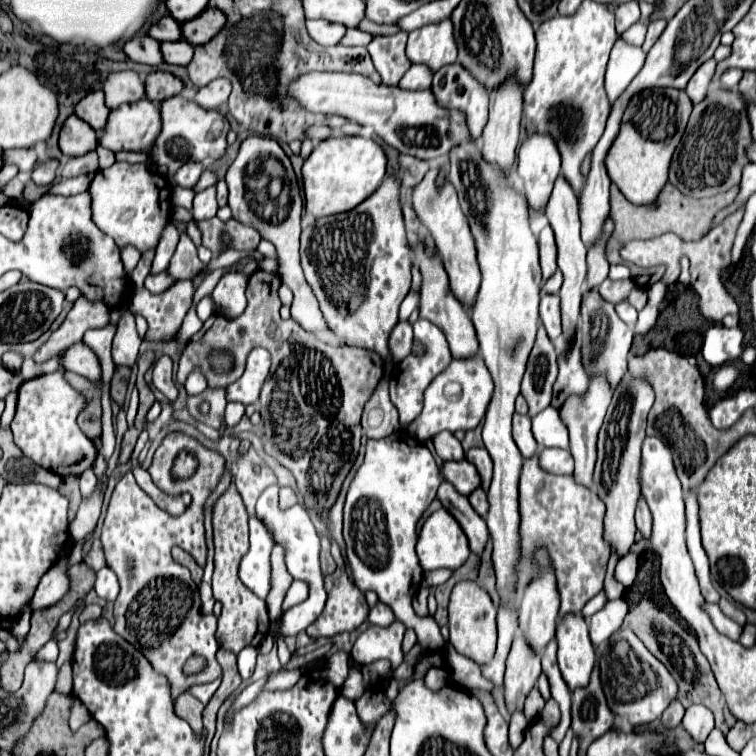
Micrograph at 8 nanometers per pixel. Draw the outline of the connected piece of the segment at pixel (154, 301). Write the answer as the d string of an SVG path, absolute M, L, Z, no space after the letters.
M177 281L167 291L153 295L145 287L133 295L133 311L143 315L149 323L149 341L169 341L181 327L193 303L195 287L191 281Z

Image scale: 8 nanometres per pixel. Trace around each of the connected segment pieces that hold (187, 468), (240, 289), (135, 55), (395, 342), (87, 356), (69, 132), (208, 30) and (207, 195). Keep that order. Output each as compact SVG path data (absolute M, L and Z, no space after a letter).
M181 453L181 455L177 457L177 461L175 461L173 471L175 471L177 477L189 477L189 475L195 471L195 467L197 467L195 457L193 457L193 455L187 455L187 453Z
M227 273L221 277L221 281L217 283L217 287L213 291L213 299L215 299L219 315L233 319L245 311L247 281L249 281L249 277L241 275L241 273Z
M147 35L129 39L125 43L123 51L129 61L139 61L139 63L147 63L147 65L161 65L163 63L159 43Z
M401 321L395 329L393 329L393 333L391 333L391 337L389 337L389 347L391 347L391 351L393 351L393 355L395 355L395 363L399 363L401 359L405 359L409 353L411 353L411 339L413 339L413 328L409 321Z
M73 343L63 357L55 356L51 361L47 361L43 367L45 367L45 373L53 373L53 371L59 371L61 367L65 367L65 371L85 375L87 379L101 377L99 359L97 359L95 351L91 347L87 347L85 343L77 343L77 345Z
M69 115L61 127L59 149L67 157L85 155L91 149L97 149L97 131L93 131L83 119L77 115Z
M207 7L201 15L195 19L189 19L187 23L181 23L181 37L191 45L203 45L223 27L225 15L221 15L219 9Z
M207 187L195 195L195 207L193 207L193 219L213 219L217 213L217 199L215 199L215 187Z

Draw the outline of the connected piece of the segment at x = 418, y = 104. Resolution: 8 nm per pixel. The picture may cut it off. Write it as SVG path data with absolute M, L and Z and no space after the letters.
M313 71L297 77L289 87L287 95L297 101L309 113L341 115L361 127L371 127L377 137L399 153L413 155L423 161L439 159L447 155L455 145L469 139L465 117L461 111L449 111L435 103L431 89L425 91L403 91L399 87L375 85L369 77L357 73L327 73Z

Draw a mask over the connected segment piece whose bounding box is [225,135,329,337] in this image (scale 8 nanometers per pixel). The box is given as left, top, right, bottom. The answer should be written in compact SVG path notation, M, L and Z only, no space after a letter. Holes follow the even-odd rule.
M251 135L247 137L241 147L239 153L235 157L235 161L231 163L231 167L227 169L225 175L227 187L229 187L229 207L233 211L233 219L241 221L243 225L251 225L253 229L257 229L261 233L263 239L271 241L277 249L277 259L279 259L279 279L291 287L293 291L293 303L291 303L291 317L309 333L321 337L321 335L329 335L329 329L321 317L317 299L311 291L311 287L307 285L305 277L303 277L303 269L299 265L299 235L301 235L301 211L303 211L303 201L301 201L301 193L299 193L299 185L291 167L289 157L285 155L285 151L279 147L279 143L275 139L269 137L261 137L261 135ZM263 159L263 163L267 161L267 173L263 171L263 185L257 179L249 179L247 177L247 167L253 161ZM279 181L279 185L275 187L277 191L271 191L271 183Z

